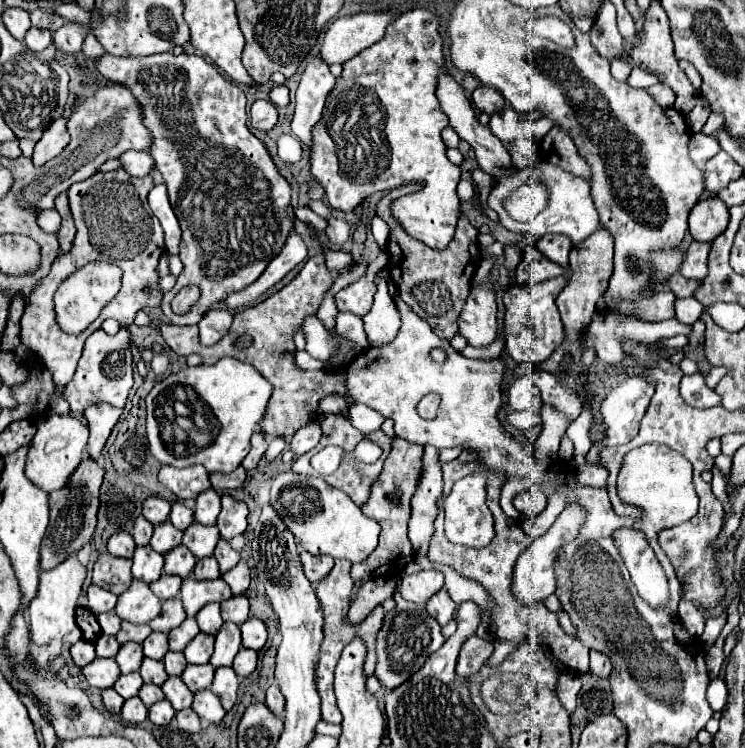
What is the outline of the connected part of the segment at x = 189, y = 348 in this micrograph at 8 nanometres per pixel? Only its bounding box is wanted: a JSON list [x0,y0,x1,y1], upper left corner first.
[161,254,355,438]

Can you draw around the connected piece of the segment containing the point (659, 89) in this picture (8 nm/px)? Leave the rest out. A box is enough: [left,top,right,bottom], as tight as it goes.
[647,82,675,106]

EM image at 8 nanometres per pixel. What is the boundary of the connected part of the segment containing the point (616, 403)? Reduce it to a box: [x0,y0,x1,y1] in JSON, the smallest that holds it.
[601,378,655,446]

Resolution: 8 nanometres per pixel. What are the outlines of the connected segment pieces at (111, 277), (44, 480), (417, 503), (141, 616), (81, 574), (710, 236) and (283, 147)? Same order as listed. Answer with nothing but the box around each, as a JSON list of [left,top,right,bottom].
[[55,261,121,334],[25,414,89,492],[409,446,443,556],[115,580,161,624],[29,556,87,646],[689,198,729,242],[277,134,303,164]]

